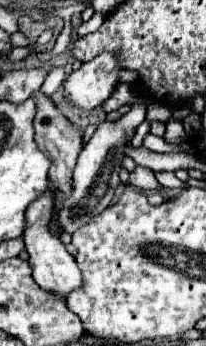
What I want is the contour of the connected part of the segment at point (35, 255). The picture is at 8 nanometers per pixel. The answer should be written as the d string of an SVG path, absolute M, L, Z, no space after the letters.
M49 191L47 195L39 197L35 203L31 203L27 207L27 213L25 213L27 225L25 225L23 241L25 241L25 249L29 253L29 265L33 269L35 283L43 291L55 293L59 297L67 297L71 291L75 291L75 289L79 289L83 285L83 277L81 277L81 271L79 271L73 255L69 255L65 245L59 241L59 237L55 237L49 231L51 217L53 217L53 197L51 197L51 191Z

